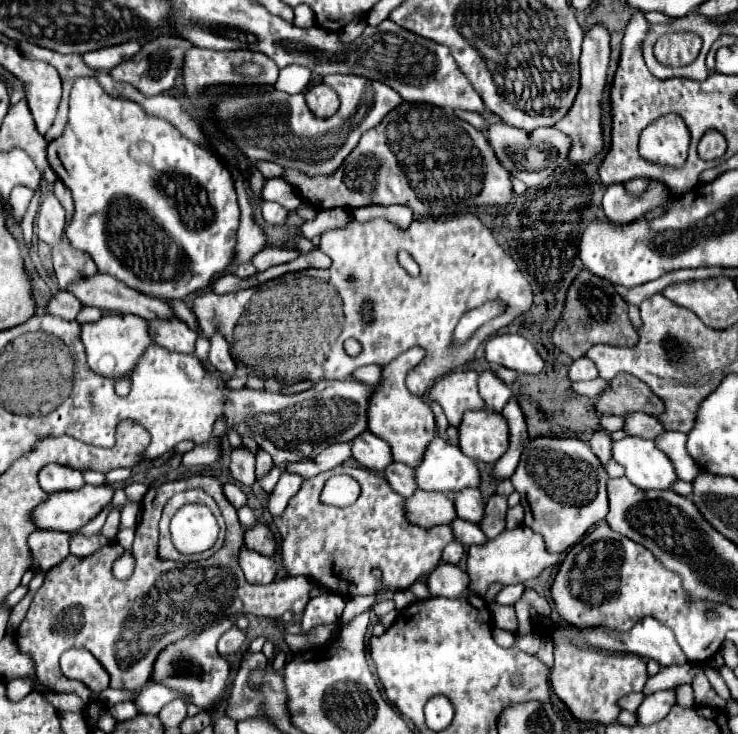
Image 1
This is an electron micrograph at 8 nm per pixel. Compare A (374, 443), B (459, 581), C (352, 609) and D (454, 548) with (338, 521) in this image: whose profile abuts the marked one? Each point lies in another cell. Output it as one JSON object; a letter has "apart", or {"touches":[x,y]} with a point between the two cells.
{"A":{"touches":[371,469]},"B":{"touches":[433,570]},"C":{"touches":[364,595]},"D":{"touches":[442,550]}}

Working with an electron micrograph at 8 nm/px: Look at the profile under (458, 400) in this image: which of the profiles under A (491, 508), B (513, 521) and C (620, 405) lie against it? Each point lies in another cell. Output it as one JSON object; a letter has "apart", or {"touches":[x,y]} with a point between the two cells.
{"A":"apart","B":"apart","C":"apart"}

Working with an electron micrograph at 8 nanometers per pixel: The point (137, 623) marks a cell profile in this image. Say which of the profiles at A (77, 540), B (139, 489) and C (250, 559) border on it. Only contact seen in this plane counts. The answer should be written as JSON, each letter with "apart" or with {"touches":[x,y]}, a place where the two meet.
{"A":{"touches":[91,552]},"B":{"touches":[145,494]},"C":{"touches":[243,572]}}

